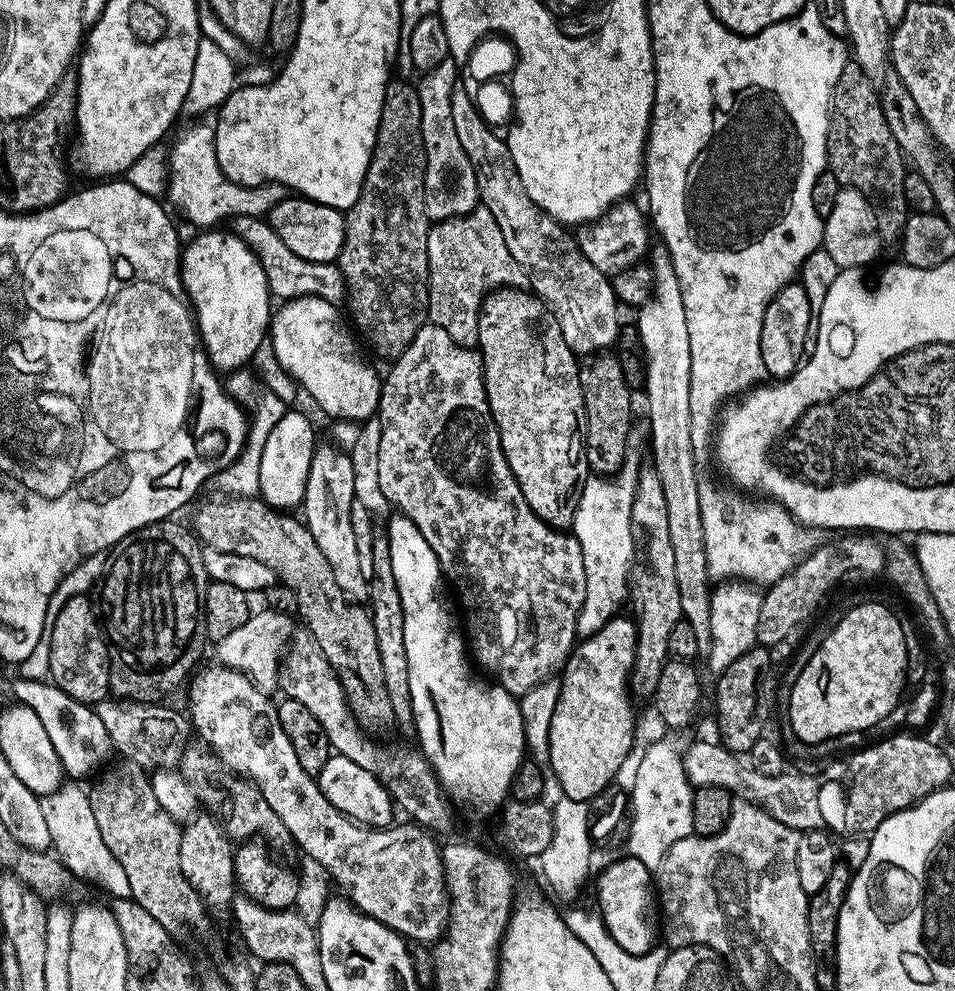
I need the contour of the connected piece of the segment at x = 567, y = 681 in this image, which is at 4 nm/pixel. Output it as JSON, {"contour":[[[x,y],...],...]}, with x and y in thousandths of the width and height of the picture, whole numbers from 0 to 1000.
{"contour":[[[646,620],[642,622],[640,626],[637,626],[635,628],[635,632],[630,632],[630,636],[626,636],[620,642],[610,643],[610,645],[608,645],[606,649],[604,649],[602,653],[600,653],[599,661],[596,662],[595,667],[591,669],[591,673],[588,675],[588,681],[585,683],[586,699],[584,700],[584,708],[583,708],[583,711],[580,712],[580,714],[578,715],[578,724],[576,725],[575,765],[572,771],[573,771],[573,774],[576,776],[576,779],[577,779],[576,774],[578,774],[578,779],[580,782],[582,782],[583,789],[586,790],[586,795],[587,795],[586,799],[590,800],[590,802],[592,803],[596,803],[597,805],[603,806],[603,807],[610,807],[610,808],[619,809],[621,805],[623,805],[627,801],[628,798],[630,798],[635,794],[638,794],[638,792],[642,790],[645,778],[647,777],[647,773],[650,772],[652,765],[654,765],[657,761],[657,758],[660,757],[662,742],[665,739],[667,719],[668,719],[666,714],[662,715],[662,710],[664,711],[664,706],[663,706],[663,703],[660,701],[660,683],[662,680],[662,669],[664,668],[665,659],[666,659],[666,628],[665,628],[665,625],[658,623],[658,626],[657,626],[657,624],[653,623],[653,620]]]}

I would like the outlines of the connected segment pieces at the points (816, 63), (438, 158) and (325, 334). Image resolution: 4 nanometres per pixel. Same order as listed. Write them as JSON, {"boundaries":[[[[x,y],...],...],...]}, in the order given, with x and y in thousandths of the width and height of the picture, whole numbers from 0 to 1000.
{"boundaries":[[[[848,2],[843,3],[842,7],[826,20],[820,20],[814,24],[807,24],[805,28],[800,28],[796,33],[796,40],[771,40],[771,36],[762,36],[762,32],[758,32],[758,28],[754,28],[754,24],[750,24],[750,20],[746,20],[746,16],[741,16],[741,8],[737,8],[737,4],[733,4],[733,6],[679,4],[679,29],[683,32],[683,57],[687,61],[687,94],[685,95],[685,103],[683,104],[683,122],[679,125],[679,140],[676,142],[672,186],[673,189],[679,189],[679,206],[676,205],[676,210],[681,215],[682,229],[686,233],[687,230],[691,233],[692,239],[690,238],[690,241],[693,243],[695,249],[699,251],[702,260],[706,264],[706,272],[710,276],[710,285],[714,289],[714,309],[718,309],[718,330],[723,332],[723,426],[725,427],[725,455],[730,458],[736,458],[740,452],[742,455],[743,445],[748,440],[748,427],[746,428],[746,423],[749,422],[750,415],[754,412],[754,407],[761,400],[771,402],[776,398],[782,397],[784,393],[795,388],[801,382],[802,376],[800,366],[798,365],[796,342],[798,341],[798,321],[802,317],[802,309],[824,287],[828,287],[835,282],[840,264],[844,264],[844,260],[851,252],[860,249],[863,245],[863,224],[858,216],[853,214],[849,197],[853,181],[861,176],[867,164],[867,122],[871,115],[871,93],[877,79],[881,78],[882,71],[889,64],[890,52],[881,37],[869,34],[869,30],[865,30],[865,26],[861,22],[857,10]]],[[[470,59],[463,63],[459,63],[459,67],[454,67],[454,71],[443,74],[443,76],[439,78],[440,81],[438,81],[438,99],[442,103],[442,143],[444,144],[444,150],[446,151],[446,172],[444,173],[444,210],[448,213],[449,223],[452,224],[458,222],[470,222],[476,218],[487,218],[489,214],[494,214],[501,209],[501,203],[503,202],[503,189],[498,183],[498,169],[494,166],[492,159],[488,159],[488,151],[484,151],[484,143],[480,143],[480,135],[475,132],[475,119],[471,112],[471,95],[480,83],[477,69],[480,69],[479,62]]],[[[314,299],[294,306],[283,323],[283,345],[291,365],[341,419],[380,426],[395,419],[400,383],[373,352],[374,340],[362,323],[360,328],[356,313],[332,299]]]]}

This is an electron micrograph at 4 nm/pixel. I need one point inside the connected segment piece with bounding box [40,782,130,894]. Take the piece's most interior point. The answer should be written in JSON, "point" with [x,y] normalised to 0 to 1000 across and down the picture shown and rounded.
{"point":[81,849]}

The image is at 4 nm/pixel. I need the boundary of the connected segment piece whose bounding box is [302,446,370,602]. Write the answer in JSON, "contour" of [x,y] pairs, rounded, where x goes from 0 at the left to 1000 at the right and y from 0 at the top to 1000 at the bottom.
{"contour":[[[352,450],[347,451],[332,451],[325,466],[325,478],[316,510],[316,518],[318,517],[316,525],[321,529],[325,539],[329,539],[329,547],[333,547],[341,567],[346,567],[346,575],[350,578],[358,599],[362,599],[362,603],[366,606],[381,607],[385,604],[387,582],[379,579],[375,550],[371,544],[371,530],[366,527],[366,515],[373,506],[371,471],[363,455]]]}

